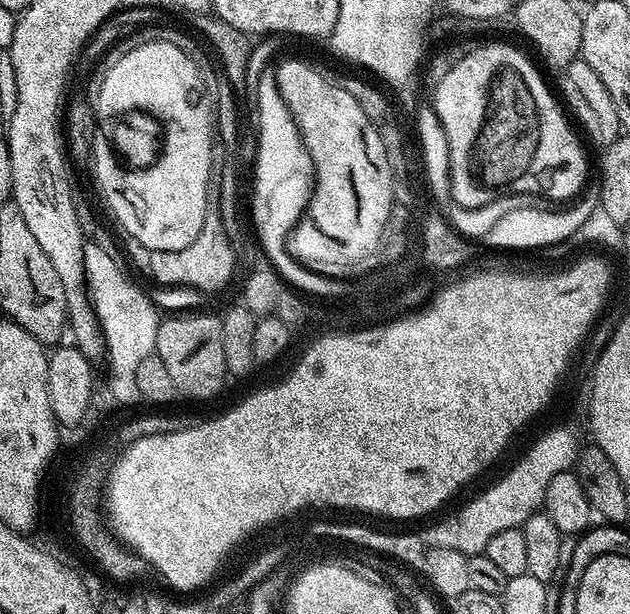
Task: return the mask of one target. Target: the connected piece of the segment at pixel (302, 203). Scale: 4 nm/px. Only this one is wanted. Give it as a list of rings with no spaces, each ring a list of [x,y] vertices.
[[[272,67],[265,69],[257,78],[255,90],[259,131],[257,158],[261,161],[261,182],[258,182],[257,204],[251,209],[253,222],[257,225],[257,242],[260,249],[273,246],[273,250],[282,250],[289,241],[293,227],[301,221],[305,207],[313,196],[315,175],[309,150],[304,146],[290,108],[282,100],[277,76]]]

